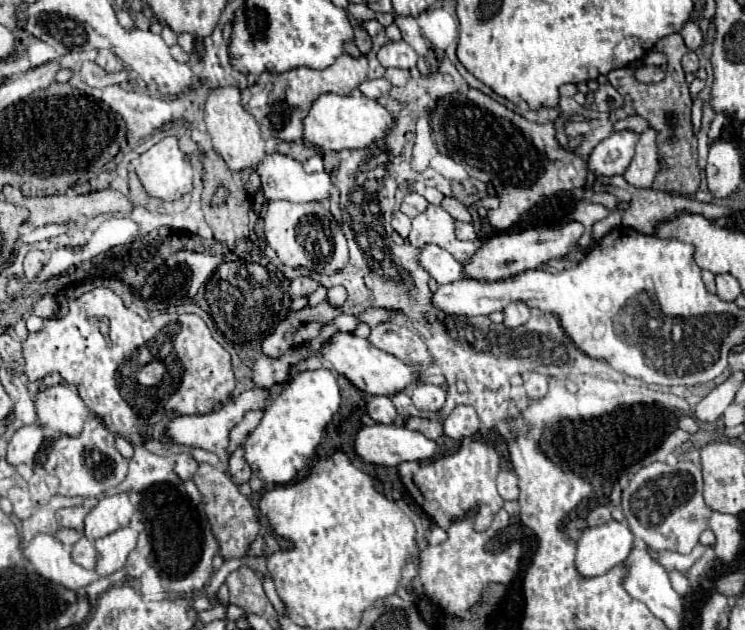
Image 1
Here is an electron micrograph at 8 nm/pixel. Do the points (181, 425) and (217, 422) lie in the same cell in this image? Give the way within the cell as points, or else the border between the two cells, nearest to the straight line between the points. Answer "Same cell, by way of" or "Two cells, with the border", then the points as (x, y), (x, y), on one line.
Same cell, by way of (199, 425)

